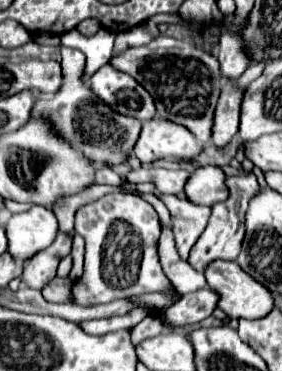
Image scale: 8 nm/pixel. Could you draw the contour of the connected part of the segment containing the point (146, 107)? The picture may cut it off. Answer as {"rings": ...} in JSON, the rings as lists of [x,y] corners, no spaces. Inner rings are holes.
{"rings":[[[103,65],[91,77],[91,89],[117,113],[137,117],[139,121],[149,121],[155,117],[153,97],[129,75]]]}

